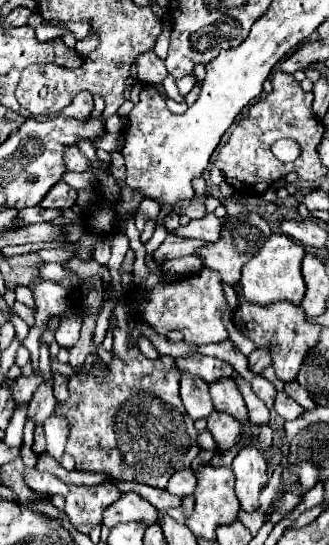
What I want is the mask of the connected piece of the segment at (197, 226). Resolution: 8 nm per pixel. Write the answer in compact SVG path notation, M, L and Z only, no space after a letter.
M207 214L201 220L191 220L187 226L181 226L175 234L183 238L199 238L199 240L219 240L221 238L221 224L225 224L225 218L217 218L215 214Z

